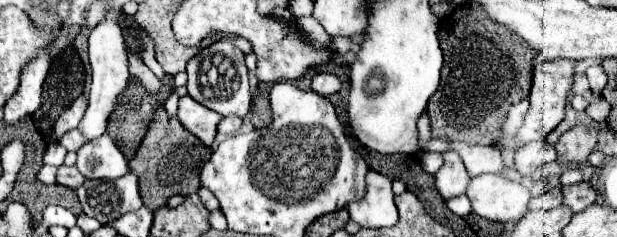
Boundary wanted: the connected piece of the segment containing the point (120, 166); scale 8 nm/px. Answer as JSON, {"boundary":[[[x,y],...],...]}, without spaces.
{"boundary":[[[102,135],[86,145],[80,147],[76,169],[86,179],[118,179],[128,173],[128,161],[116,147],[116,143],[110,139],[110,135]]]}

